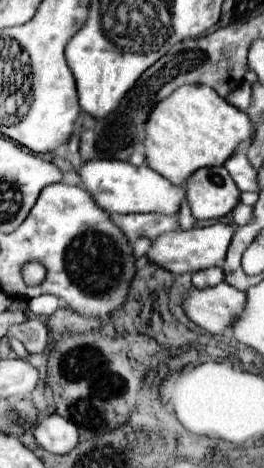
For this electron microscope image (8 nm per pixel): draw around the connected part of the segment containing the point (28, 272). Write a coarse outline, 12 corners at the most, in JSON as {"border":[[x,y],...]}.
{"border":[[39,262],[23,266],[23,280],[37,286],[45,280],[45,268]]}

